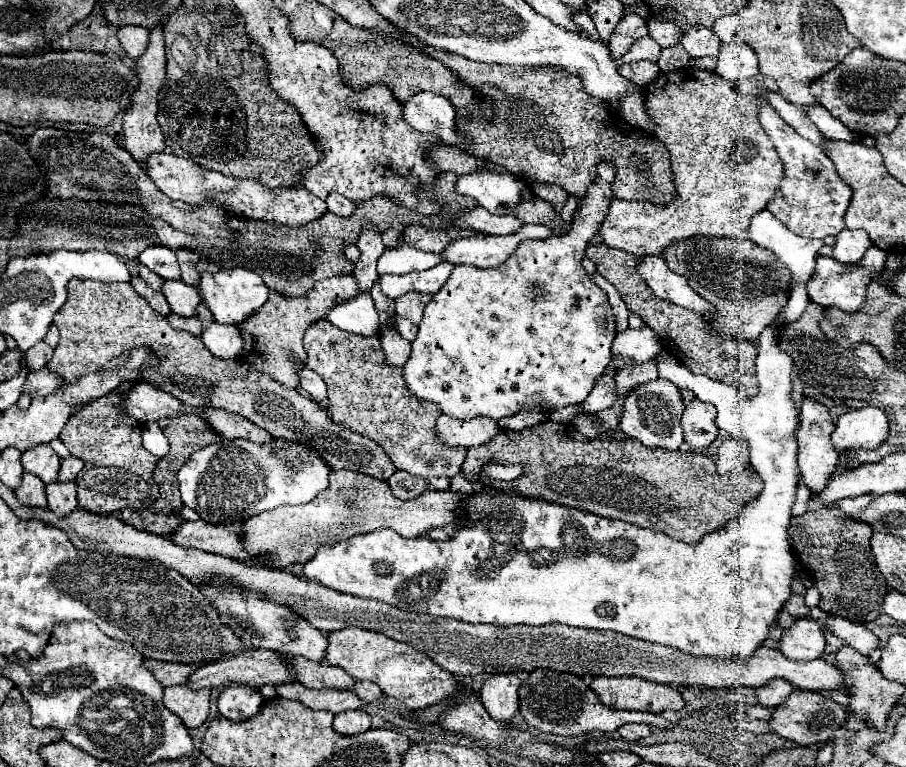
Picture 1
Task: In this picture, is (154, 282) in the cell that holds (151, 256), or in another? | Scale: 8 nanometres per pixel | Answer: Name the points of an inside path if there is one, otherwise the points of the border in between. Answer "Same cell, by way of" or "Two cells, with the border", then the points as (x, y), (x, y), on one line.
Two cells, with the border (140, 263), (147, 266), (147, 268), (149, 268), (151, 272), (154, 272), (156, 275), (159, 275), (164, 280)

